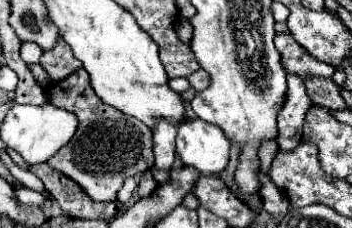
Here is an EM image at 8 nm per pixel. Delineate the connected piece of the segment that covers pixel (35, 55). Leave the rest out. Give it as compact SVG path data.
M23 42L21 44L21 58L27 64L37 64L39 58L41 58L41 54L43 54L43 50L35 42Z

